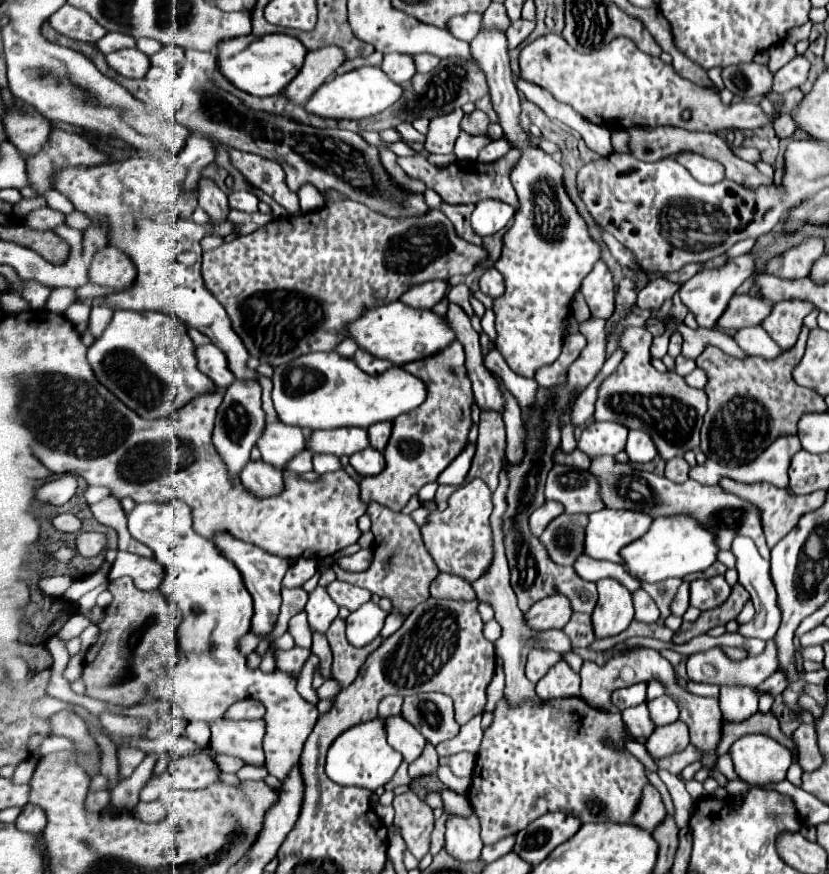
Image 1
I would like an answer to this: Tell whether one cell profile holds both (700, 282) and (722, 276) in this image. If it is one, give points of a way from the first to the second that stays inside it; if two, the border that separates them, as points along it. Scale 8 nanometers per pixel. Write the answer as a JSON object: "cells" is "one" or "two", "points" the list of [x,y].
{"cells":"one","points":[[712,282]]}

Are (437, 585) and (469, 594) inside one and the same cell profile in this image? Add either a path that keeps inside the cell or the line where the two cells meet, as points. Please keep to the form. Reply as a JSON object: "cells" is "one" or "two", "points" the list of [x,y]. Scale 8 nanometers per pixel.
{"cells":"one","points":[[453,592]]}

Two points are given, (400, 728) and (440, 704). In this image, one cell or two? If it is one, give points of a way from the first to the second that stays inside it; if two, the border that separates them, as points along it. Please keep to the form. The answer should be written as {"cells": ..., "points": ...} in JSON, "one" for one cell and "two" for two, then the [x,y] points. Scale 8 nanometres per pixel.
{"cells":"two","points":[[401,712],[403,717],[407,718],[407,721],[410,721],[419,729],[426,742]]}

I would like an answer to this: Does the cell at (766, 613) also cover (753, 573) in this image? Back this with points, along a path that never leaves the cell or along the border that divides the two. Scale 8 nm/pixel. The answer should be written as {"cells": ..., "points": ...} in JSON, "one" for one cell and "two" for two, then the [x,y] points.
{"cells":"one","points":[[761,590]]}

